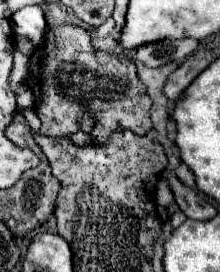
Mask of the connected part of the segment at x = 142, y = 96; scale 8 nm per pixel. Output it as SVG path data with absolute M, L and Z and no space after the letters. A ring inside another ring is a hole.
M59 25L49 29L47 39L31 55L27 85L35 93L35 111L41 119L41 135L71 135L79 131L79 115L93 111L97 125L91 131L93 141L105 143L113 131L131 129L147 135L151 123L151 97L141 83L135 63L121 53L103 53L91 45L89 33L75 25Z

